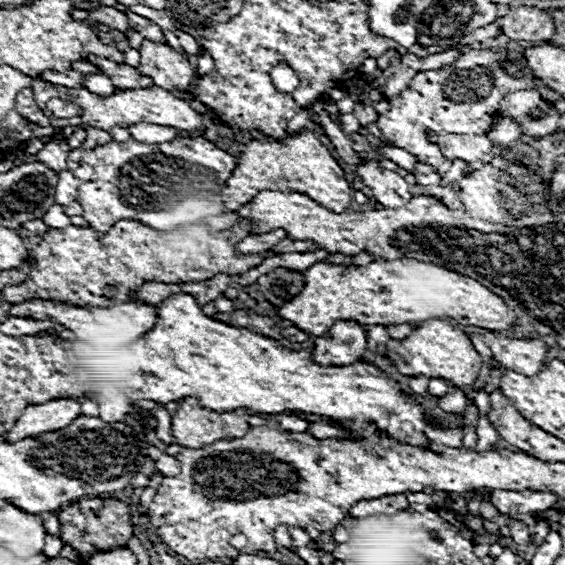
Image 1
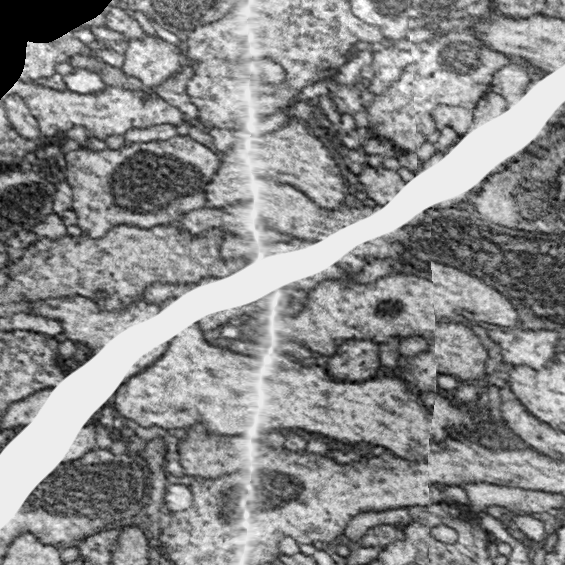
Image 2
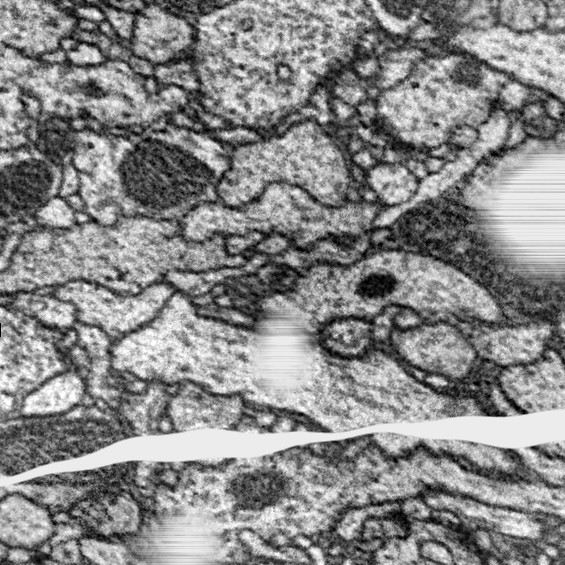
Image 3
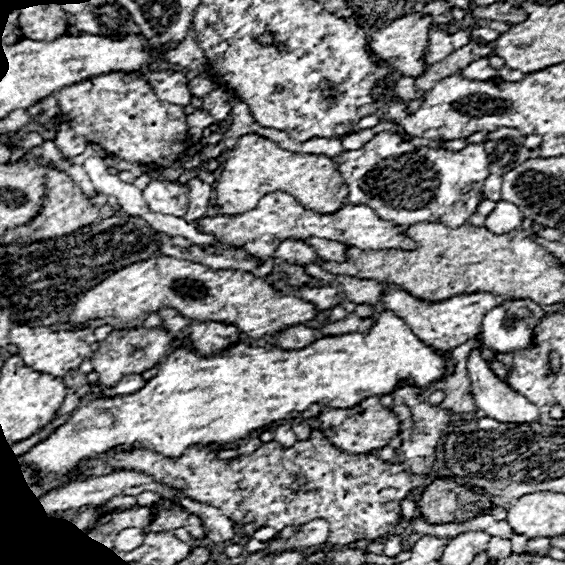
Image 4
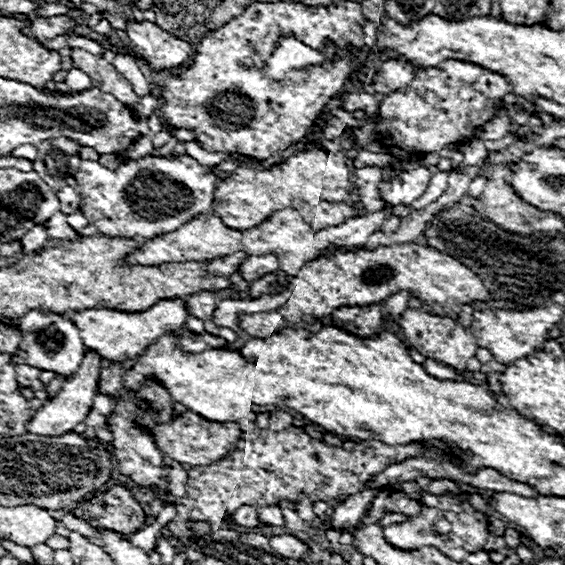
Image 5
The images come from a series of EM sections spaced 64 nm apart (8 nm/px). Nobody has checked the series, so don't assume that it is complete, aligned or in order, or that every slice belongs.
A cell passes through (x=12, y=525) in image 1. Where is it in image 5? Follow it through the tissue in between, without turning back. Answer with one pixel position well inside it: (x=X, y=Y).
(x=27, y=526)

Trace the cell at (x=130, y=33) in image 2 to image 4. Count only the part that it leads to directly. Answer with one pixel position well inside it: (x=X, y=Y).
(x=439, y=12)

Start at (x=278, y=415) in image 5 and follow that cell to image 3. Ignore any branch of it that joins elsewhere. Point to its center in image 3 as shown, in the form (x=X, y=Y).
(x=286, y=425)

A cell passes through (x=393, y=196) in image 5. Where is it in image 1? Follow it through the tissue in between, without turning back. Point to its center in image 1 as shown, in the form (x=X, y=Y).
(x=389, y=188)

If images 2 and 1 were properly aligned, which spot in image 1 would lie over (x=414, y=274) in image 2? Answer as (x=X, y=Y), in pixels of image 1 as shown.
(x=405, y=257)

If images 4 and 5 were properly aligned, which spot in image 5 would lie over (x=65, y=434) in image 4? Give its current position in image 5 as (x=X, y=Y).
(x=503, y=420)

